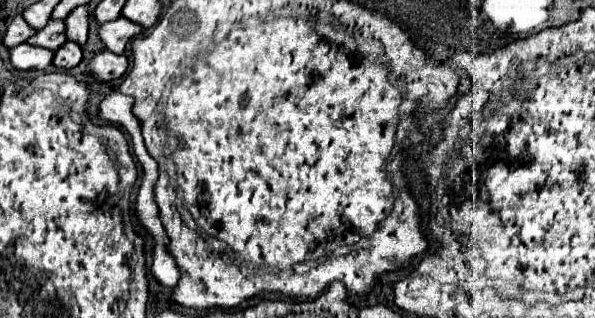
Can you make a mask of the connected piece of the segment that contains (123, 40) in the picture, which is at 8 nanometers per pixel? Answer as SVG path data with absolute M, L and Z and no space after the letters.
M117 18L113 22L107 22L107 24L99 26L99 30L97 30L105 48L113 54L123 54L127 42L131 42L141 32L143 32L141 26L135 26L133 22L127 22L125 18Z

